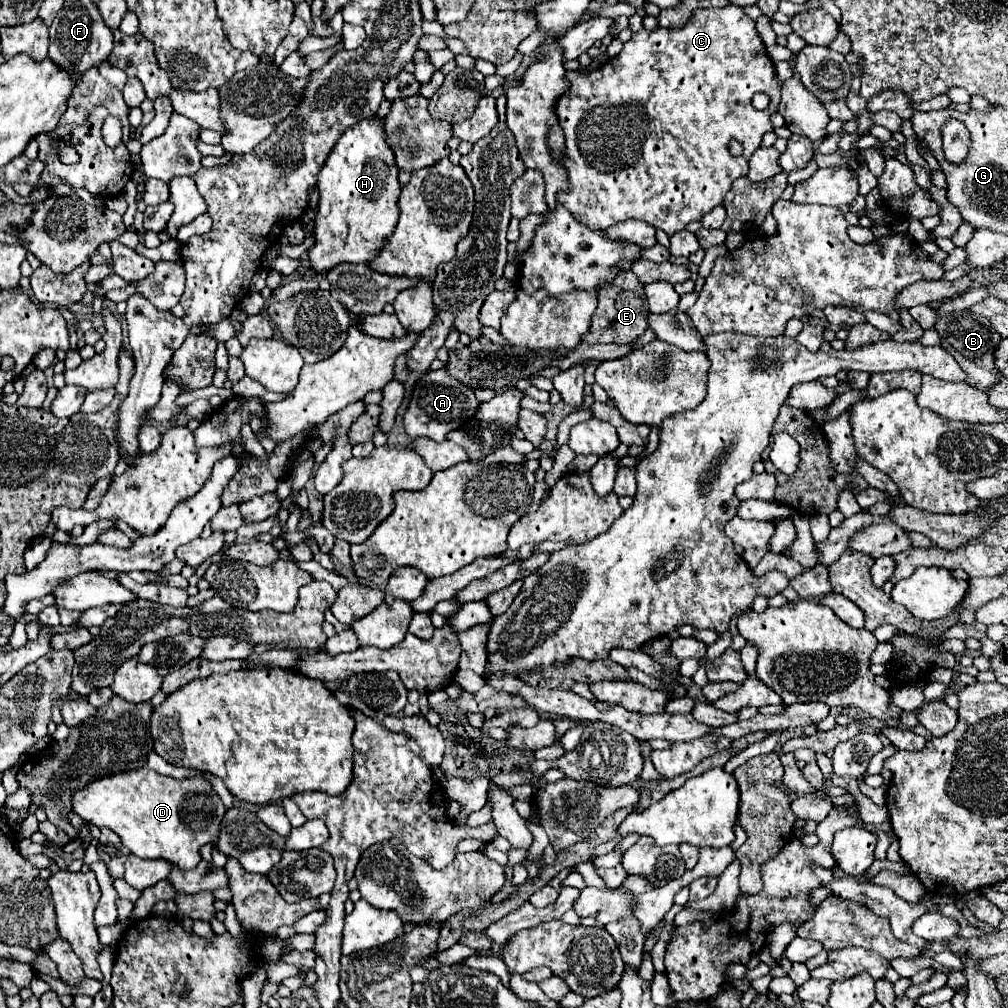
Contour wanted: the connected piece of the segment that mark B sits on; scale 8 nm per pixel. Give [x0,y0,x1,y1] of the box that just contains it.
[936,309,1004,391]

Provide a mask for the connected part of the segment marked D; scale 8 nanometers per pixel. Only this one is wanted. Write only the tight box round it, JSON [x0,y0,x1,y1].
[72,767,226,871]

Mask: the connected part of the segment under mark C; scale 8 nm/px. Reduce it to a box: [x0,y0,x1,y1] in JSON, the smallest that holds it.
[554,5,782,235]

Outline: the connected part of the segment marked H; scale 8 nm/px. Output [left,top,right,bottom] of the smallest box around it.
[310,117,400,273]

